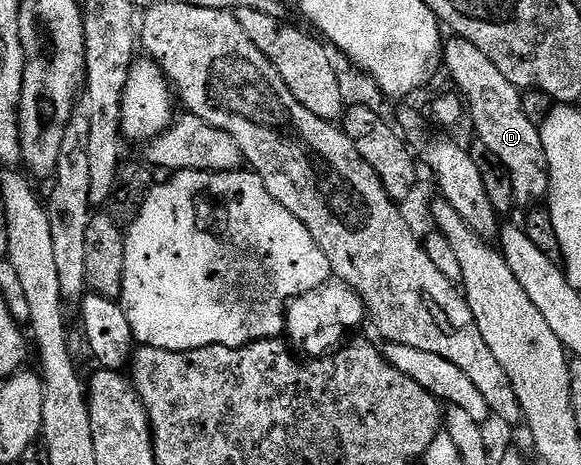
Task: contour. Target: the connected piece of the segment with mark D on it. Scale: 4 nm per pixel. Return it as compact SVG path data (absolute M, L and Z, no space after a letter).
M453 35L443 45L443 69L449 72L454 81L456 92L463 98L467 117L473 120L473 129L477 132L477 141L503 163L509 172L513 200L518 206L533 207L546 200L549 192L549 168L543 151L543 139L540 128L527 119L521 102L522 90L517 89L499 72L499 67L467 39Z

